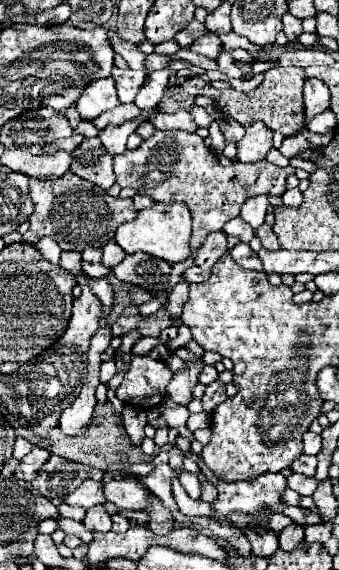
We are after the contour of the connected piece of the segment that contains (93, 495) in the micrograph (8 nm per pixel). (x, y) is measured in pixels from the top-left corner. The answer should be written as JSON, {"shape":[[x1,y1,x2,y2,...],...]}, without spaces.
{"shape":[[84,481,74,493,66,495,66,499,62,499,64,503,68,505,80,505,84,509,90,509,94,505,100,505,100,503,106,503,104,499,104,485,98,483,98,481]]}

